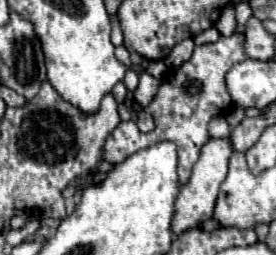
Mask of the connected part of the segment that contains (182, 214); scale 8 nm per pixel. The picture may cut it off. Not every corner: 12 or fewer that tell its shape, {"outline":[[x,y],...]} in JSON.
{"outline":[[210,137],[178,195],[176,235],[212,217],[230,137]]}

